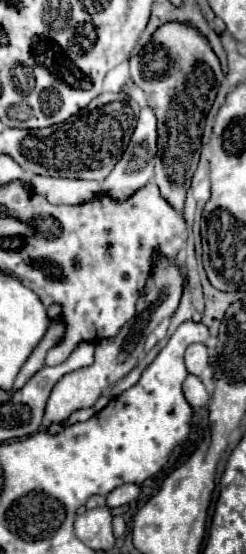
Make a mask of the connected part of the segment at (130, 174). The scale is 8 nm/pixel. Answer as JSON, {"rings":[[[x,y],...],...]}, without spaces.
{"rings":[[[143,107],[137,127],[135,127],[135,133],[131,137],[131,143],[127,145],[121,161],[115,165],[111,175],[101,183],[103,193],[107,193],[115,201],[129,199],[137,189],[141,189],[147,181],[151,181],[155,157],[157,157],[157,117],[149,107]]]}

